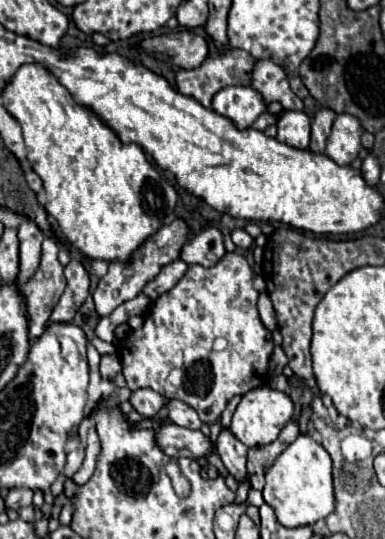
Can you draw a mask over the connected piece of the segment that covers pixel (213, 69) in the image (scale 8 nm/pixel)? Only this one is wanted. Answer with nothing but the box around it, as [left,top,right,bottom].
[177,50,255,108]

